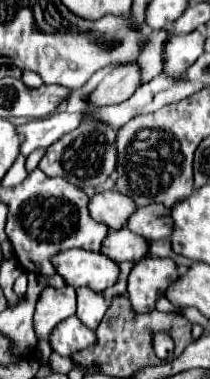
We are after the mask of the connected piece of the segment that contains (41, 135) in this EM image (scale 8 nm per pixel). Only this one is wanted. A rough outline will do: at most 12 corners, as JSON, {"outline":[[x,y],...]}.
{"outline":[[55,112],[17,128],[21,154],[47,148],[75,130],[83,114]]}

